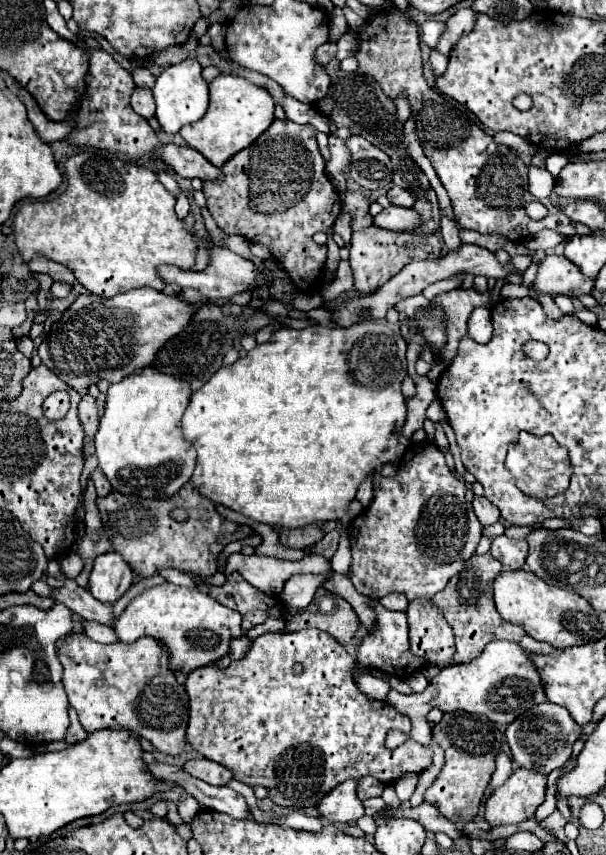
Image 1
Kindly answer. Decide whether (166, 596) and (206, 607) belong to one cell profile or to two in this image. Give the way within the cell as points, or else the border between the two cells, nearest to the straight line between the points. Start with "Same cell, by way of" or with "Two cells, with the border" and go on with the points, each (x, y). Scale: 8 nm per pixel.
Same cell, by way of (191, 620)

